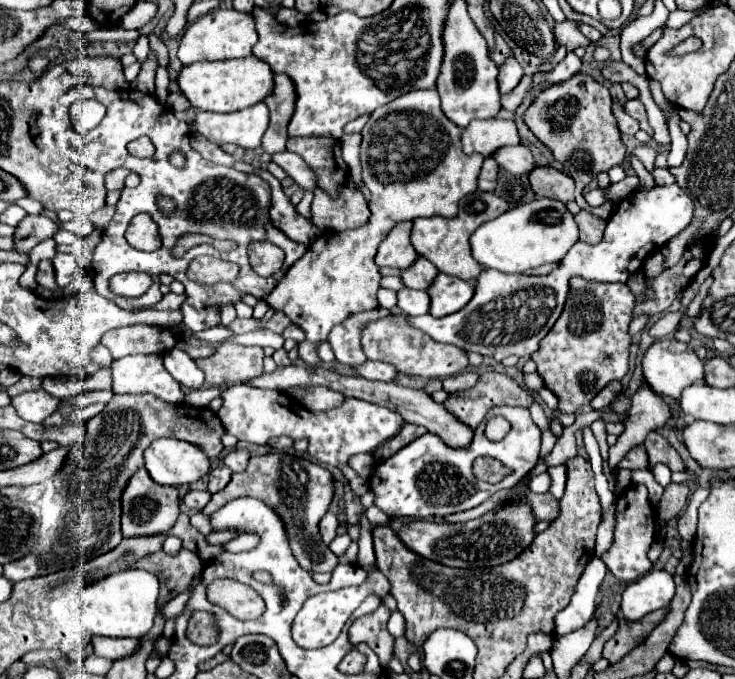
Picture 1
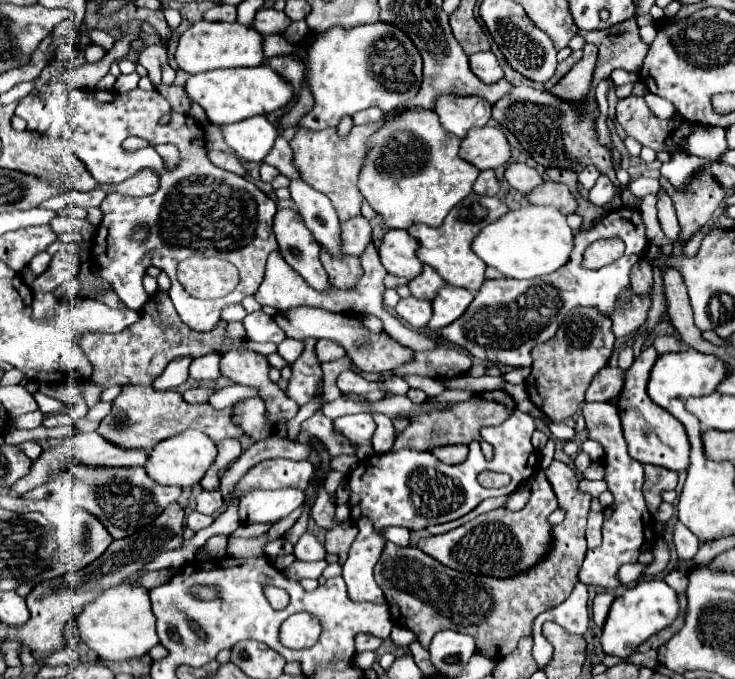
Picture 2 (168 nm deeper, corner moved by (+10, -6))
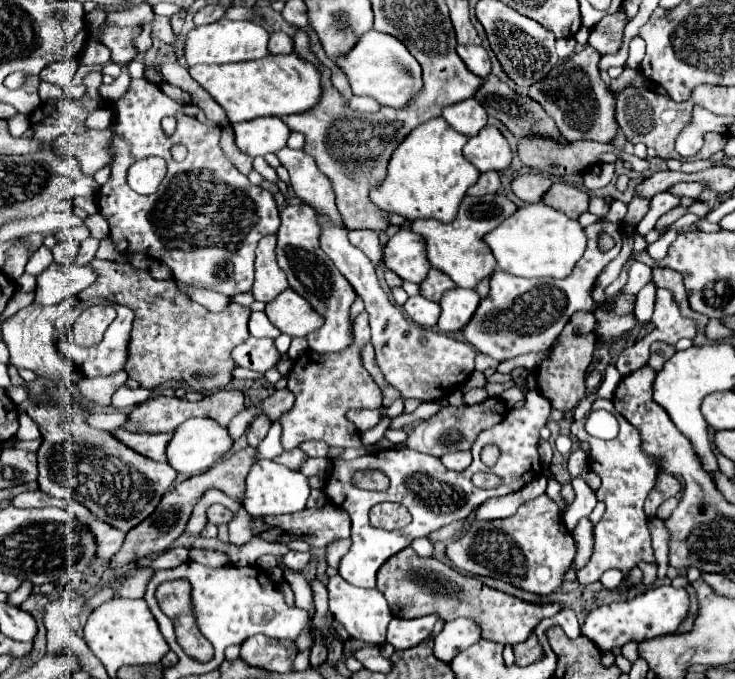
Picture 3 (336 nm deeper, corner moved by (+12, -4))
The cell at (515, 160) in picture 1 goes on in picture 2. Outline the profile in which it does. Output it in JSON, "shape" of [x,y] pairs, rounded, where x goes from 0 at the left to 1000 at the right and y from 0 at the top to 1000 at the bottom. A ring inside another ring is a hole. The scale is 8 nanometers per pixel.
{"shape":[[[702,239],[702,242],[691,242],[688,247],[688,265],[697,277],[702,277],[710,286],[721,286],[729,274],[735,274],[740,268],[740,262],[721,244]]]}

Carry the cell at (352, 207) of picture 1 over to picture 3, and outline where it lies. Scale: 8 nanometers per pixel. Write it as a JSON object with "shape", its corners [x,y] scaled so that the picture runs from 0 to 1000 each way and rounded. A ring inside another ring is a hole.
{"shape":[[[479,339],[473,342],[473,351],[506,383],[506,389],[514,389],[520,383],[520,365],[514,356],[514,345],[509,339]]]}

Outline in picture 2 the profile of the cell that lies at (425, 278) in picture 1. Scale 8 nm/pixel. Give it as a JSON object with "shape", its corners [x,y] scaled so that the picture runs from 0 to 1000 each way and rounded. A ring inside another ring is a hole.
{"shape":[[[577,392],[574,404],[566,406],[563,412],[558,412],[558,418],[555,418],[555,424],[558,424],[563,439],[582,442],[582,445],[590,442],[596,427],[604,424],[604,421],[607,421],[607,415],[596,406],[596,401],[588,392]]]}

